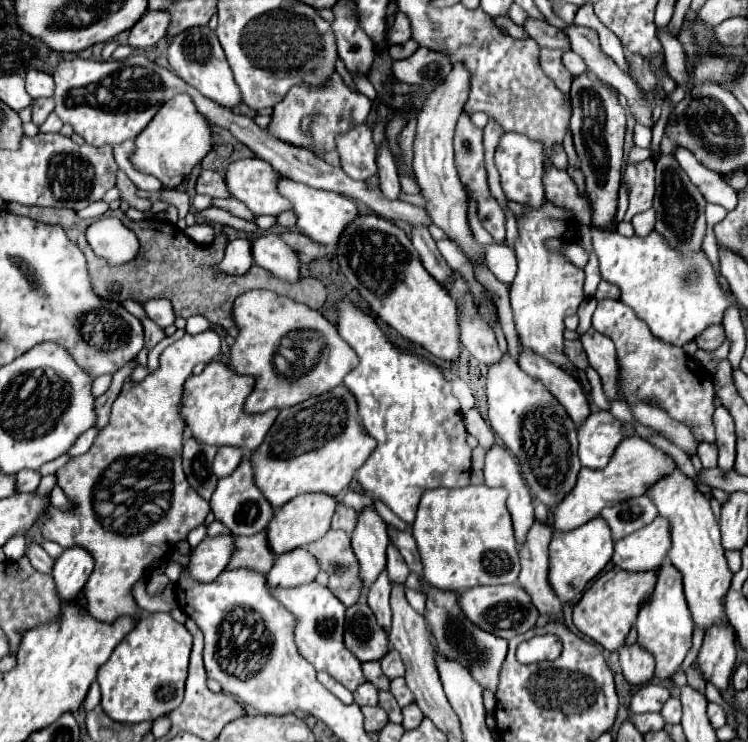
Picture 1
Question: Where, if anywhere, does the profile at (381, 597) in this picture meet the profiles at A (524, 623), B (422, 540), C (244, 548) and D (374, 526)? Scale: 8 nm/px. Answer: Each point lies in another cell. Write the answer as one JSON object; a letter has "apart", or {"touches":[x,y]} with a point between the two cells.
{"A":"apart","B":"apart","C":"apart","D":{"touches":[374,581]}}

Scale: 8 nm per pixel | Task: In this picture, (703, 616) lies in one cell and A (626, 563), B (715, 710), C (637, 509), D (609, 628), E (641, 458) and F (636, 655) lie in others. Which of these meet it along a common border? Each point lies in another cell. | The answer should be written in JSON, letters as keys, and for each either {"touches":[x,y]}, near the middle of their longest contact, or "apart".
{"A":{"touches":[669,533]},"B":"apart","C":{"touches":[652,503]},"D":"apart","E":{"touches":[659,478]},"F":"apart"}

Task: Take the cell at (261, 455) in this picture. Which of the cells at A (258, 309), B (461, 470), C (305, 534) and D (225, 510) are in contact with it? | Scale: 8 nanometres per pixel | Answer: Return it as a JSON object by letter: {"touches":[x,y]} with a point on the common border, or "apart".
{"A":{"touches":[310,397]},"B":{"touches":[362,426]},"C":{"touches":[308,493]},"D":{"touches":[257,486]}}

